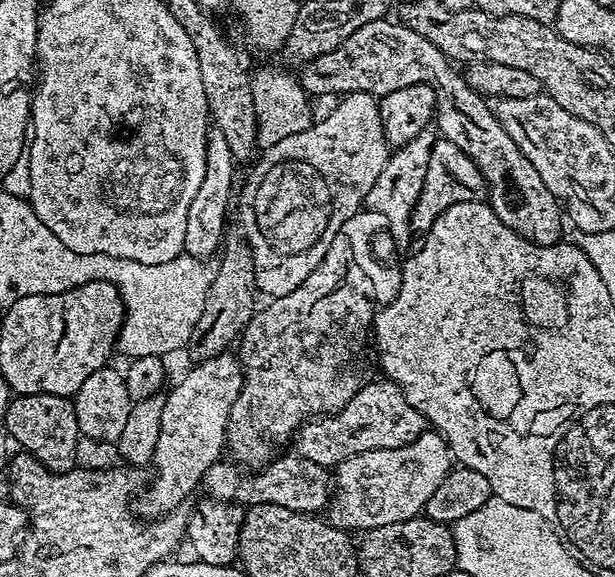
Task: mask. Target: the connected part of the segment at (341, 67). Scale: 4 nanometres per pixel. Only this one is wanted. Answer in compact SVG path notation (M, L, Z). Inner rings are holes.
M383 17L370 24L362 24L362 28L358 28L358 32L354 32L354 36L342 40L342 44L338 44L336 50L331 50L314 60L303 63L301 70L304 71L298 74L300 85L312 96L316 96L316 94L343 96L354 92L383 96L390 92L398 92L398 88L410 88L414 84L426 83L428 86L435 87L440 91L440 103L437 103L434 115L437 131L441 137L458 145L462 152L466 152L474 160L479 171L482 172L483 178L488 182L487 201L495 215L498 216L498 220L502 220L502 224L506 224L506 228L510 228L534 244L555 246L557 242L561 241L563 234L560 233L564 230L563 224L560 223L560 216L562 218L564 214L561 203L543 183L542 176L538 175L538 170L534 168L534 164L527 160L522 150L502 128L501 122L497 120L496 113L491 108L489 101L476 90L470 88L467 79L461 73L458 75L454 72L453 63L434 44L423 40L395 42L392 37L395 34L405 33L406 27L399 20L388 21L387 17Z

